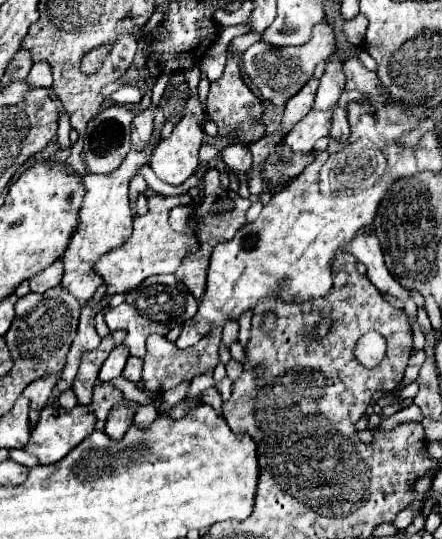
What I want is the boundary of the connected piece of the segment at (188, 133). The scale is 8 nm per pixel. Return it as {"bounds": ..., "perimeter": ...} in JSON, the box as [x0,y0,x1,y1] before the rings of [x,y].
{"bounds":[150,66,206,186],"perimeter":[[[198,66],[190,68],[190,70],[184,70],[184,76],[188,80],[188,86],[190,86],[190,94],[188,94],[188,102],[186,102],[186,108],[182,112],[182,118],[180,122],[174,126],[172,130],[172,136],[168,140],[160,140],[154,154],[152,154],[152,160],[150,160],[150,168],[156,172],[156,176],[160,180],[164,180],[166,184],[172,184],[172,186],[180,186],[184,180],[188,180],[194,170],[198,168],[198,150],[202,146],[202,140],[204,140],[204,122],[206,122],[206,112],[202,110],[200,102],[198,102],[198,82],[200,82],[200,74],[198,74]]]}

